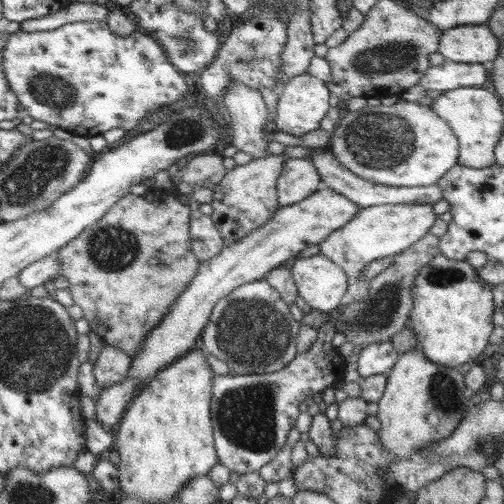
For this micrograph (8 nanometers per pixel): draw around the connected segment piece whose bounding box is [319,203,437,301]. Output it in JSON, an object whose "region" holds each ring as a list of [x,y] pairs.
{"region":[[[380,204],[361,208],[342,228],[332,231],[320,243],[321,256],[344,270],[348,276],[347,300],[362,301],[368,297],[370,281],[362,275],[368,264],[385,258],[393,258],[399,252],[418,242],[436,221],[436,213],[430,204]]]}

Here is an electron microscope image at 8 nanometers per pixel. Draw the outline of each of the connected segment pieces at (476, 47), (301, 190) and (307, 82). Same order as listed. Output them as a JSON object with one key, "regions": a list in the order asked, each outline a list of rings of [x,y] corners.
{"regions":[[[[463,25],[444,30],[438,53],[456,63],[493,62],[499,45],[486,25]]],[[[285,157],[278,177],[277,195],[280,207],[304,200],[321,187],[314,163],[310,159]]],[[[300,73],[284,82],[279,91],[277,115],[274,121],[275,131],[286,132],[297,137],[321,128],[320,124],[330,108],[328,103],[330,92],[327,83],[310,74]]]]}

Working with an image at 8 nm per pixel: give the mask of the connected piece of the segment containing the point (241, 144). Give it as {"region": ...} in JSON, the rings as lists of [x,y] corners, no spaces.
{"region":[[[230,82],[224,94],[224,104],[230,116],[228,130],[232,131],[231,145],[253,159],[266,158],[269,155],[271,123],[262,94],[244,84]]]}

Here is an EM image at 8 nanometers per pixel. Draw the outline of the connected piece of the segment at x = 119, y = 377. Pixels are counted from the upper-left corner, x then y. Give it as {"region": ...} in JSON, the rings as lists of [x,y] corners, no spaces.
{"region":[[[105,345],[94,363],[93,374],[96,384],[102,390],[123,381],[128,375],[130,364],[131,357],[123,350]]]}

